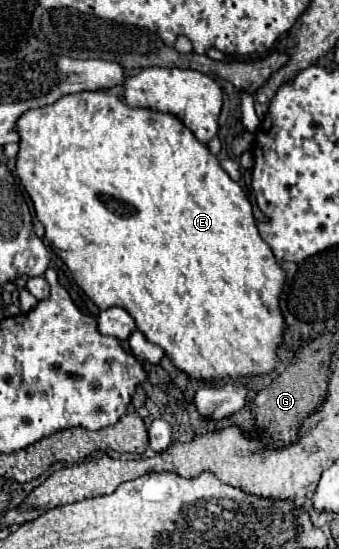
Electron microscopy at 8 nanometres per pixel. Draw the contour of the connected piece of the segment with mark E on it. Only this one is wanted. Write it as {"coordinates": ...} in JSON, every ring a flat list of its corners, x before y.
{"coordinates":[[79,91,61,95,53,105,37,107,25,111,17,123,19,133,19,153,17,153,17,177,21,179,25,191,29,193,37,219,45,225,45,241,51,245,53,253,69,267,77,285,85,295,99,307,123,307,137,323,137,329,155,345,163,347,171,357,173,365,195,379,223,379,223,377,245,377,267,373,277,365,277,347,283,337,285,321,279,311,279,293,283,289,285,273,277,265,271,247,259,237,251,203,243,189,221,169,215,155,209,153,207,145,197,141,195,135,171,113,161,113,151,109,133,109,109,91]]}

